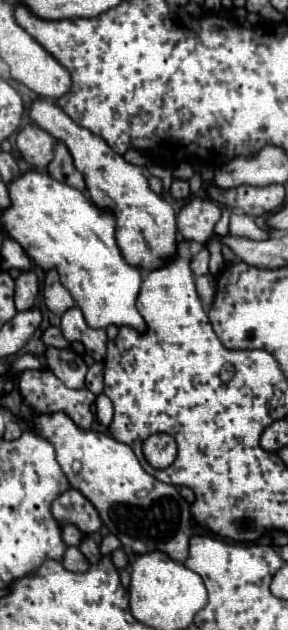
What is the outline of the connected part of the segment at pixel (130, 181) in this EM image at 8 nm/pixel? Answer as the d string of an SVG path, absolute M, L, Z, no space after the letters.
M37 98L31 104L31 120L47 130L53 138L63 142L73 154L75 168L83 174L87 192L97 202L97 206L109 206L113 214L117 214L117 244L125 254L127 262L133 266L141 266L143 270L153 270L167 262L177 250L177 228L175 228L175 212L163 196L155 194L149 188L147 176L141 166L129 164L121 154L113 152L101 136L91 134L89 130L77 126L57 104Z

